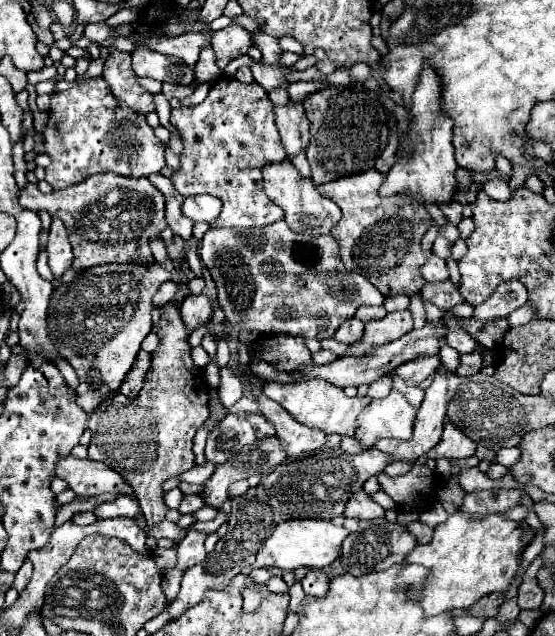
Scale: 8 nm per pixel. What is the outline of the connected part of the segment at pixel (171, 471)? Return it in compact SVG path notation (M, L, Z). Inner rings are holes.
M173 302L161 308L157 336L159 346L153 352L141 392L135 398L113 394L89 416L89 430L93 436L89 460L105 462L125 476L139 498L147 524L157 524L165 518L167 506L161 502L161 484L195 466L191 450L193 436L209 416L209 392L203 390L207 384L201 378L201 368L193 364L187 332Z

